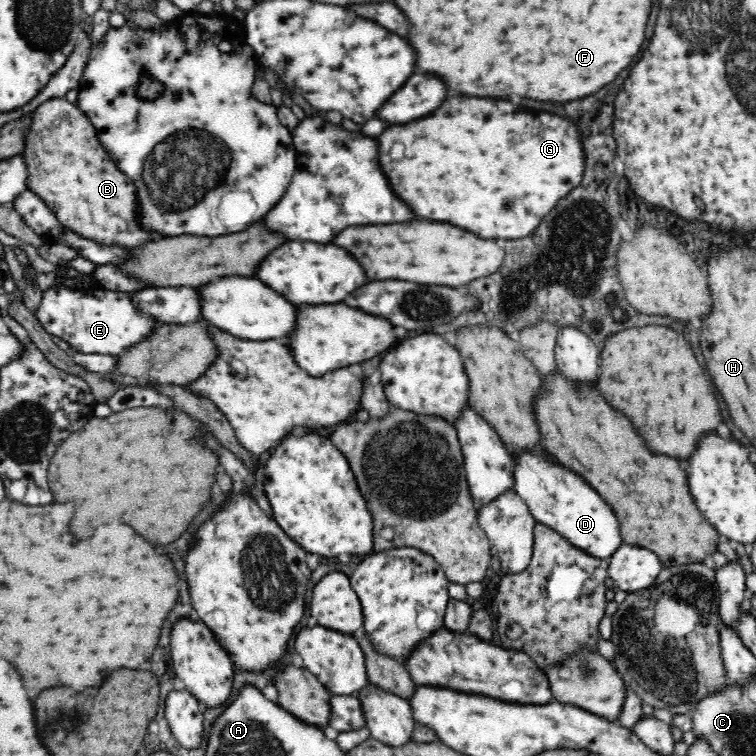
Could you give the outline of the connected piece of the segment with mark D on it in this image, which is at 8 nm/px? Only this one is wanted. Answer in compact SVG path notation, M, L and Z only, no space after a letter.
M524 452L515 459L514 466L514 491L524 499L528 505L532 517L542 524L560 534L572 546L580 549L586 555L596 558L597 560L609 560L622 546L620 532L618 532L618 520L612 512L612 508L606 504L605 500L595 491L590 488L581 476L574 472L570 472L567 468L554 466L552 461L545 460L543 456L534 452Z

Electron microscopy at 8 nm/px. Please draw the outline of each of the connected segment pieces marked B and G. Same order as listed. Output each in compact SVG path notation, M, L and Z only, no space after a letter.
M66 98L48 100L36 110L23 154L29 169L27 188L44 200L67 230L103 245L116 244L126 248L142 248L144 244L160 238L156 232L140 224L136 184L132 184L132 180L128 180L128 176L116 168L108 152L104 152L104 145L100 143L92 121Z
M450 98L430 116L392 126L380 136L380 162L398 196L418 218L450 222L482 238L530 236L552 212L556 200L580 186L586 166L582 136L572 118L550 112L528 112L508 100Z

